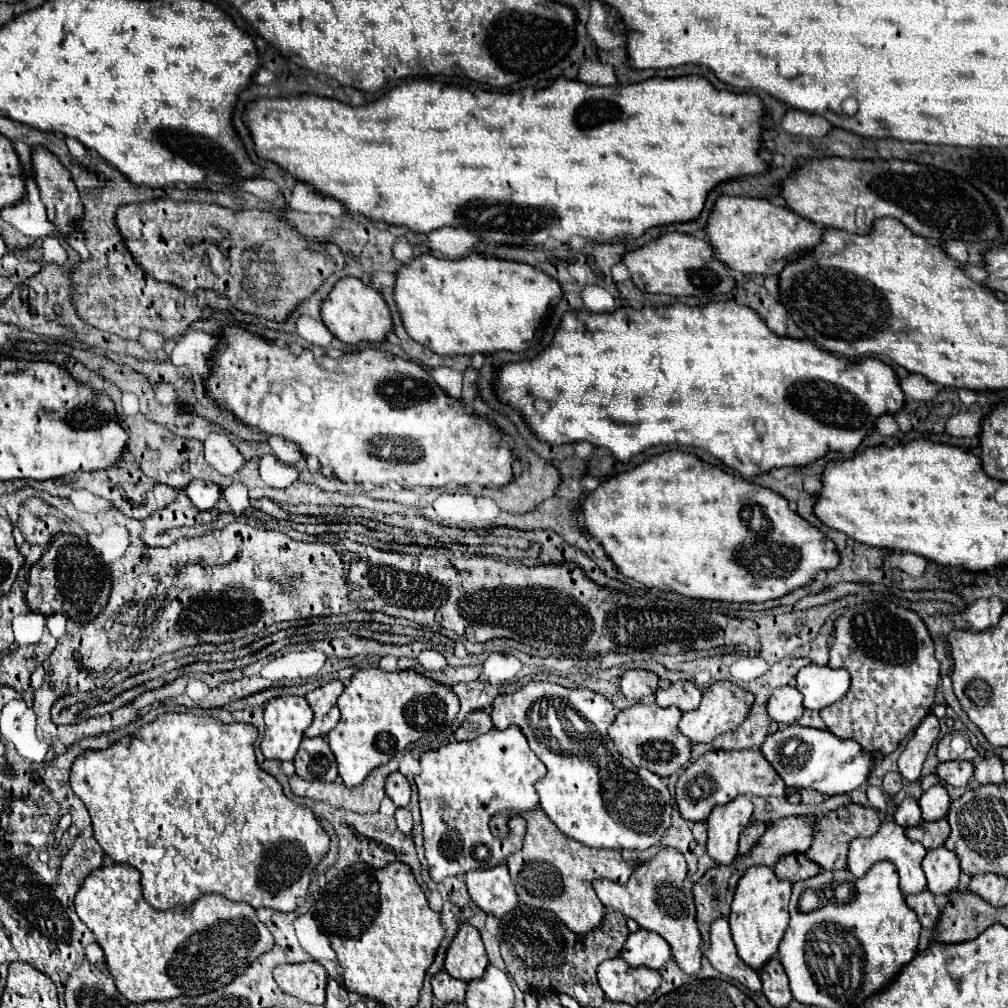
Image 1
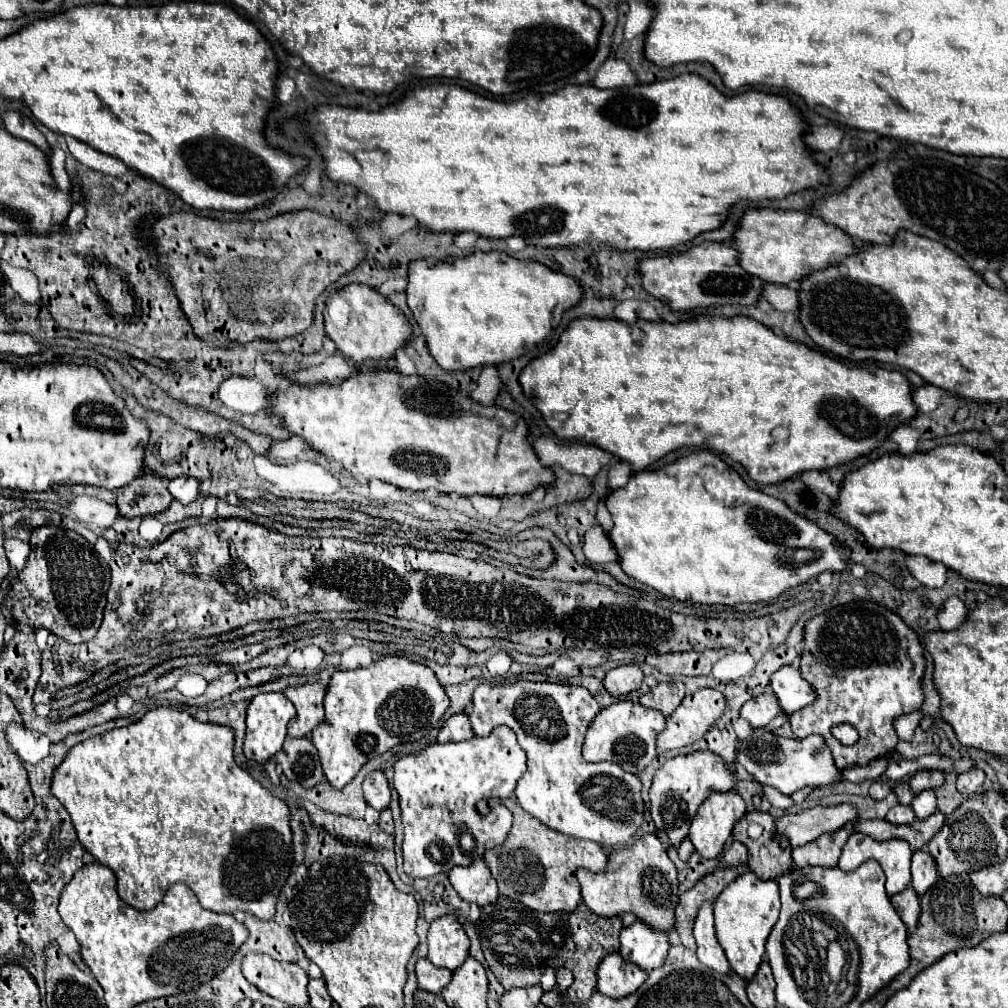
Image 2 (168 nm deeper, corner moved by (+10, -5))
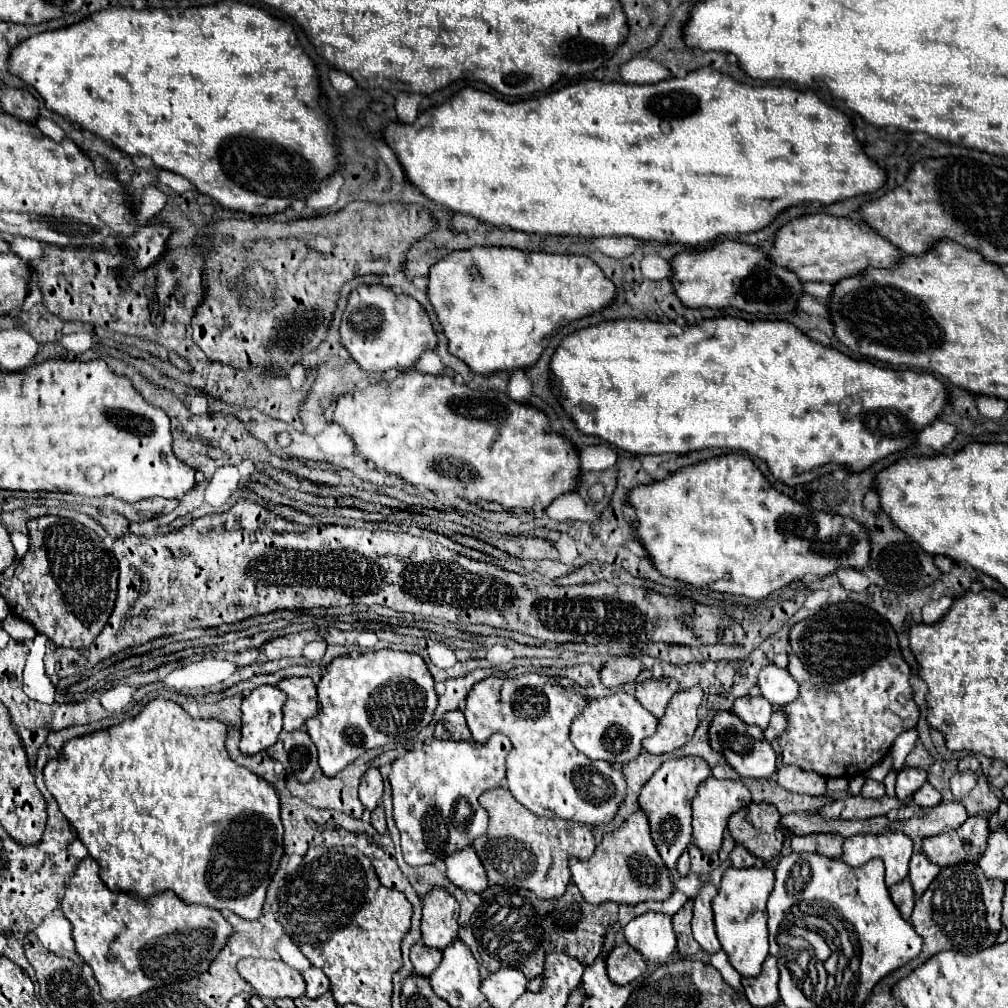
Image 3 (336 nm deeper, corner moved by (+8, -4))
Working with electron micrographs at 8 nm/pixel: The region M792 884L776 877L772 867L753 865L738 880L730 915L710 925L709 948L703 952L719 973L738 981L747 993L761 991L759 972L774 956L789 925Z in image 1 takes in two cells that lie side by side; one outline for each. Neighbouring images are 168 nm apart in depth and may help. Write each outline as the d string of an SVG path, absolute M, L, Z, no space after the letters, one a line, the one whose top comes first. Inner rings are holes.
M753 865L738 880L729 922L732 940L737 953L745 965L760 972L774 956L778 956L778 946L789 925L789 901L792 884L776 877L772 867Z
M718 917L710 925L709 948L703 952L712 966L719 973L738 981L747 993L754 994L761 991L762 983L759 972L745 965L737 953L736 944L732 940L729 922L726 917Z

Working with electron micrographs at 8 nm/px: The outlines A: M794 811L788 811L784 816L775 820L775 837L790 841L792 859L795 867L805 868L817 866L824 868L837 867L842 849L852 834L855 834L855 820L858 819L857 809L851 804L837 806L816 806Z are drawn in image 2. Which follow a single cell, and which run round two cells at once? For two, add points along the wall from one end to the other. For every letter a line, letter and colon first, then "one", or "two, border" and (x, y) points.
A: two, border (853, 823), (848, 821), (832, 833), (826, 833), (793, 848)

